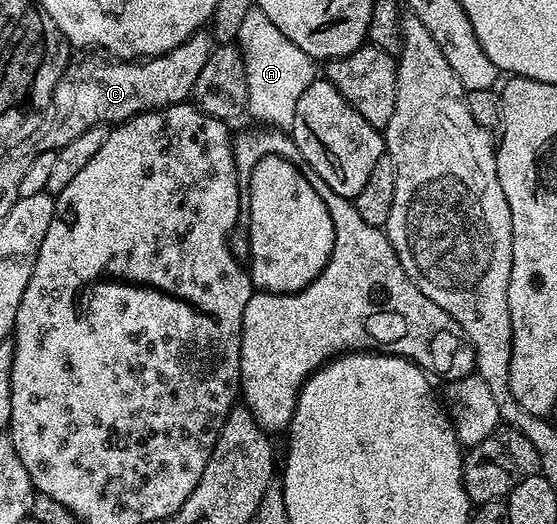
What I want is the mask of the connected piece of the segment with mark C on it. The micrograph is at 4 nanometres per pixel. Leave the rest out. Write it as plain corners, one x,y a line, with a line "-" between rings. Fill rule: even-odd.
201,29
165,55
153,55
139,61
96,59
86,64
77,73
76,79
71,79
71,74
65,73
52,94
49,141
59,144
69,136
86,133
86,129
91,127
125,123
142,111
161,111
163,107
185,102
192,95
194,81
198,81
198,73
202,73
213,50
211,34

